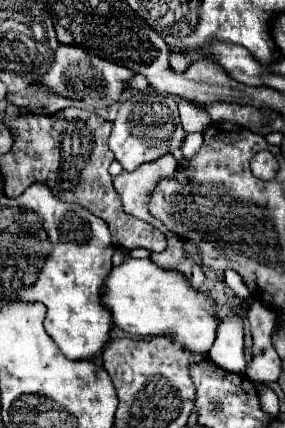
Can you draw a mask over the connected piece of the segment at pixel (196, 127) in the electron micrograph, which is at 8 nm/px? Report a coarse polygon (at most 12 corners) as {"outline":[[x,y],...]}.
{"outline":[[179,99],[181,127],[185,133],[203,133],[211,123],[205,111]]}

